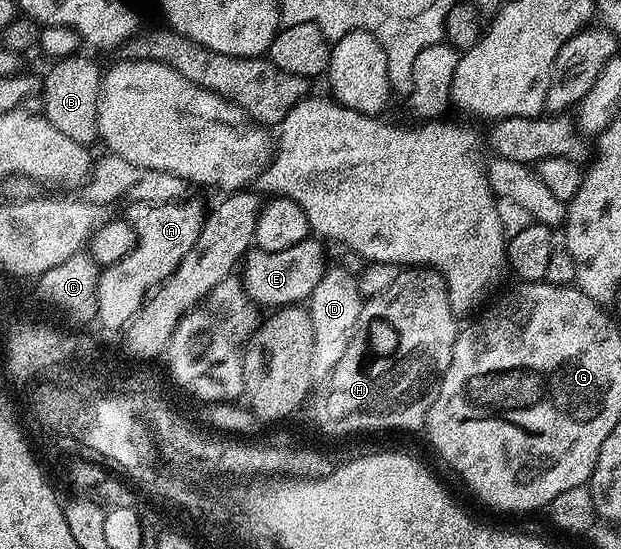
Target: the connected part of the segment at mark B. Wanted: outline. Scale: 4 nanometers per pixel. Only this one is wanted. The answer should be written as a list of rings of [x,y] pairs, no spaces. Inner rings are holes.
[[[83,54],[66,56],[63,60],[55,60],[49,66],[50,73],[45,73],[42,81],[40,101],[41,111],[46,120],[61,130],[72,142],[93,145],[93,140],[99,139],[98,134],[98,99],[102,89],[103,69],[98,68],[94,60],[89,60]]]

